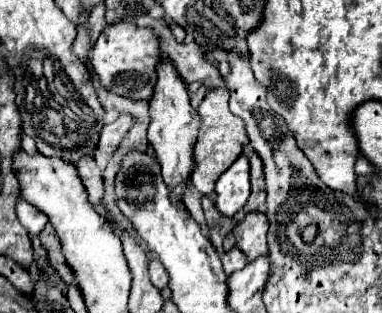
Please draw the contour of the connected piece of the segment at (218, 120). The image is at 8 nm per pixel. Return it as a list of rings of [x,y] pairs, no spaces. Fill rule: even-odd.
[[[213,89],[205,95],[205,99],[199,105],[199,117],[201,117],[201,127],[197,135],[197,143],[193,147],[193,159],[195,159],[195,169],[191,173],[191,181],[195,189],[201,195],[213,195],[215,191],[215,181],[233,165],[233,161],[241,155],[243,147],[249,143],[247,131],[243,131],[243,121],[229,111],[229,91],[227,89]]]

